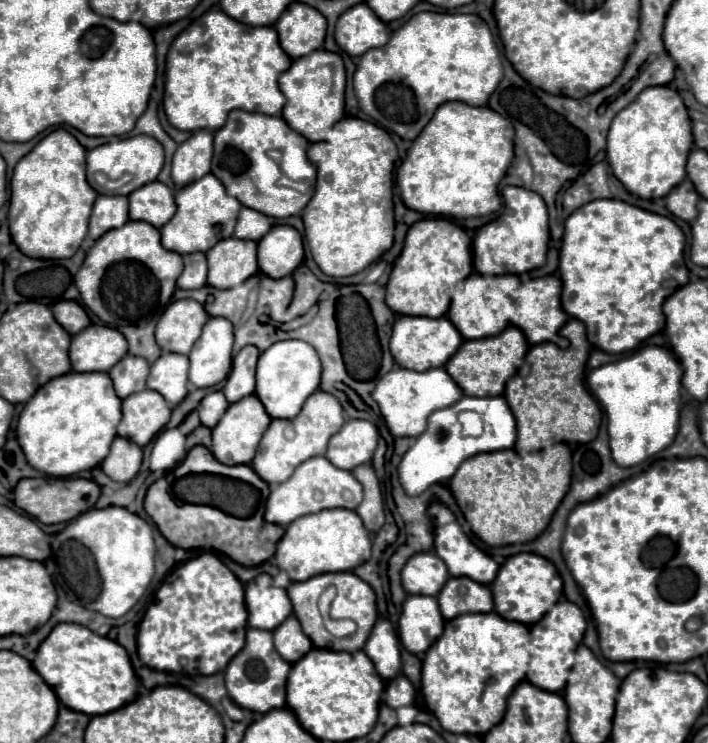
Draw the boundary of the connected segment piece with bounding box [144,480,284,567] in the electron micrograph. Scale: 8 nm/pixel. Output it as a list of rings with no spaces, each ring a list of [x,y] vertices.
[[[156,480],[156,482],[148,488],[146,498],[144,498],[144,510],[146,510],[148,516],[156,522],[156,526],[160,528],[160,532],[164,534],[164,538],[166,538],[172,546],[178,546],[178,548],[184,548],[184,550],[190,550],[190,548],[218,550],[218,552],[228,554],[234,562],[238,562],[238,564],[242,564],[242,566],[258,566],[258,564],[262,564],[262,562],[266,562],[268,558],[271,558],[270,561],[278,567],[276,558],[274,558],[274,556],[276,556],[276,548],[278,548],[278,543],[276,547],[276,542],[282,538],[284,528],[278,526],[278,524],[266,522],[260,514],[254,514],[254,516],[250,516],[250,518],[236,518],[236,516],[218,512],[218,510],[214,510],[214,508],[200,508],[200,506],[190,506],[190,504],[180,504],[180,506],[178,506],[178,504],[174,502],[174,498],[170,496],[168,482],[166,482],[166,480]]]

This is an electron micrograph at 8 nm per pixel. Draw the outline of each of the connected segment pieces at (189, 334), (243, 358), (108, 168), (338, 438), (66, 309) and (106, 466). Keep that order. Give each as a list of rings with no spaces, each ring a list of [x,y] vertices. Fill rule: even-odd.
[[[196,300],[172,302],[156,326],[156,342],[164,352],[188,354],[198,340],[208,314]]]
[[[244,346],[234,356],[232,372],[226,378],[226,384],[222,388],[228,402],[238,402],[240,398],[254,394],[254,388],[256,388],[254,374],[256,374],[258,356],[260,356],[260,350],[256,346]]]
[[[140,134],[140,136],[132,136],[132,138],[112,140],[112,142],[106,142],[98,148],[94,148],[94,150],[88,150],[86,164],[88,164],[88,182],[92,184],[92,188],[98,194],[124,194],[124,196],[128,196],[132,190],[144,186],[146,182],[156,180],[156,176],[160,174],[162,164],[164,164],[164,148],[156,138]],[[128,174],[130,174],[130,180],[126,184],[122,184],[120,188],[112,188],[110,192],[106,190],[106,184],[102,186],[96,180],[96,176],[106,176],[106,180],[118,180]]]
[[[348,420],[328,442],[326,458],[342,470],[352,470],[354,466],[372,460],[378,444],[378,430],[368,420]]]
[[[60,300],[52,306],[54,318],[58,320],[58,324],[68,332],[68,334],[78,334],[80,330],[84,330],[86,326],[90,326],[90,318],[86,314],[86,310],[74,302],[74,300]]]
[[[116,436],[110,454],[100,464],[102,470],[116,482],[130,482],[142,464],[142,448],[128,438]]]

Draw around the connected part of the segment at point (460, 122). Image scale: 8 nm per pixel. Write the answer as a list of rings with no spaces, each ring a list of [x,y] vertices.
[[[444,102],[396,170],[396,184],[404,204],[422,214],[446,214],[452,218],[488,216],[500,210],[498,184],[514,156],[512,140],[514,126],[498,112],[466,102]]]

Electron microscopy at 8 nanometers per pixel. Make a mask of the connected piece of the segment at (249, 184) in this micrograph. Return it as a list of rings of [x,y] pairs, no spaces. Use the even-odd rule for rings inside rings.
[[[232,110],[228,114],[226,124],[220,130],[216,130],[216,134],[214,134],[212,174],[222,180],[222,184],[226,186],[226,192],[230,196],[238,198],[242,202],[242,206],[250,206],[272,218],[288,218],[288,216],[298,214],[306,206],[306,202],[312,198],[312,190],[306,194],[300,194],[292,188],[278,186],[278,178],[284,172],[282,168],[286,168],[286,176],[290,176],[292,180],[316,180],[316,166],[308,160],[306,150],[308,150],[308,140],[302,138],[302,134],[298,134],[296,130],[292,130],[282,116],[266,116],[266,114],[258,114],[258,112]],[[268,150],[280,150],[284,154],[284,164],[280,162],[280,166],[270,166],[270,158],[266,156]]]

